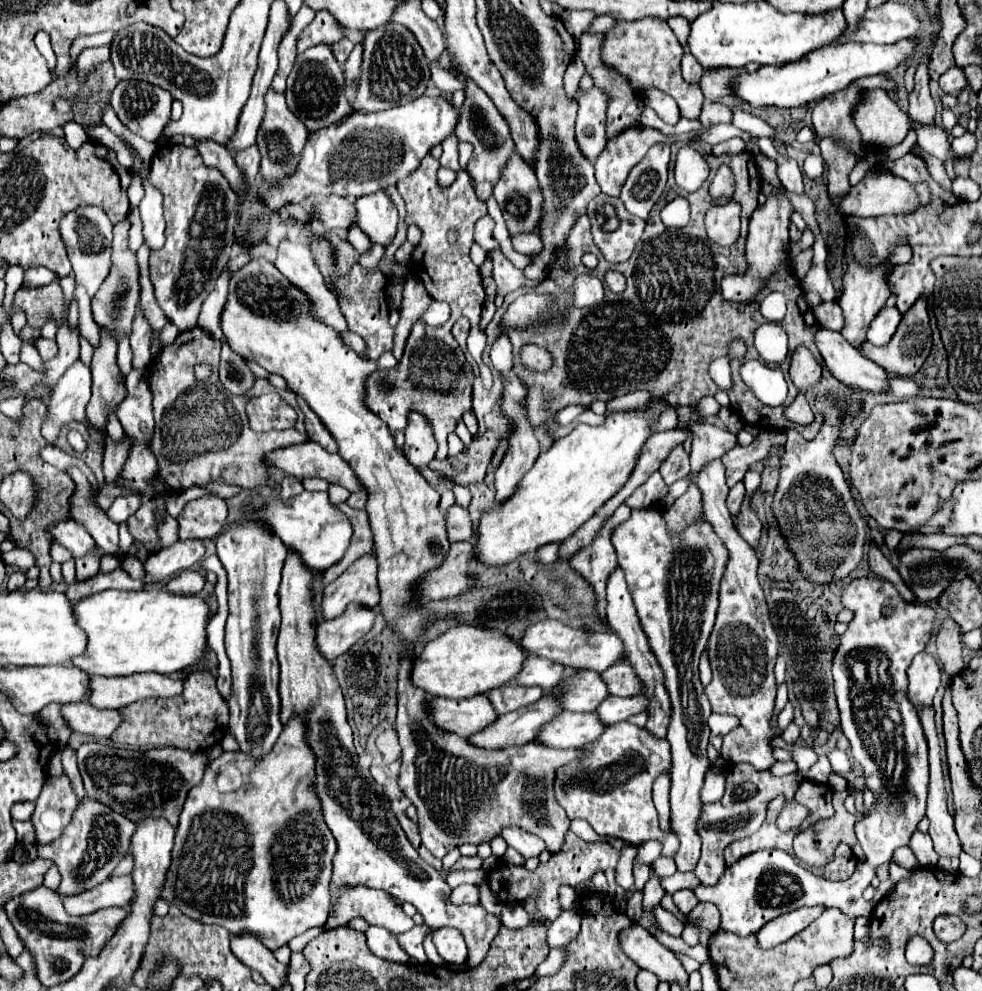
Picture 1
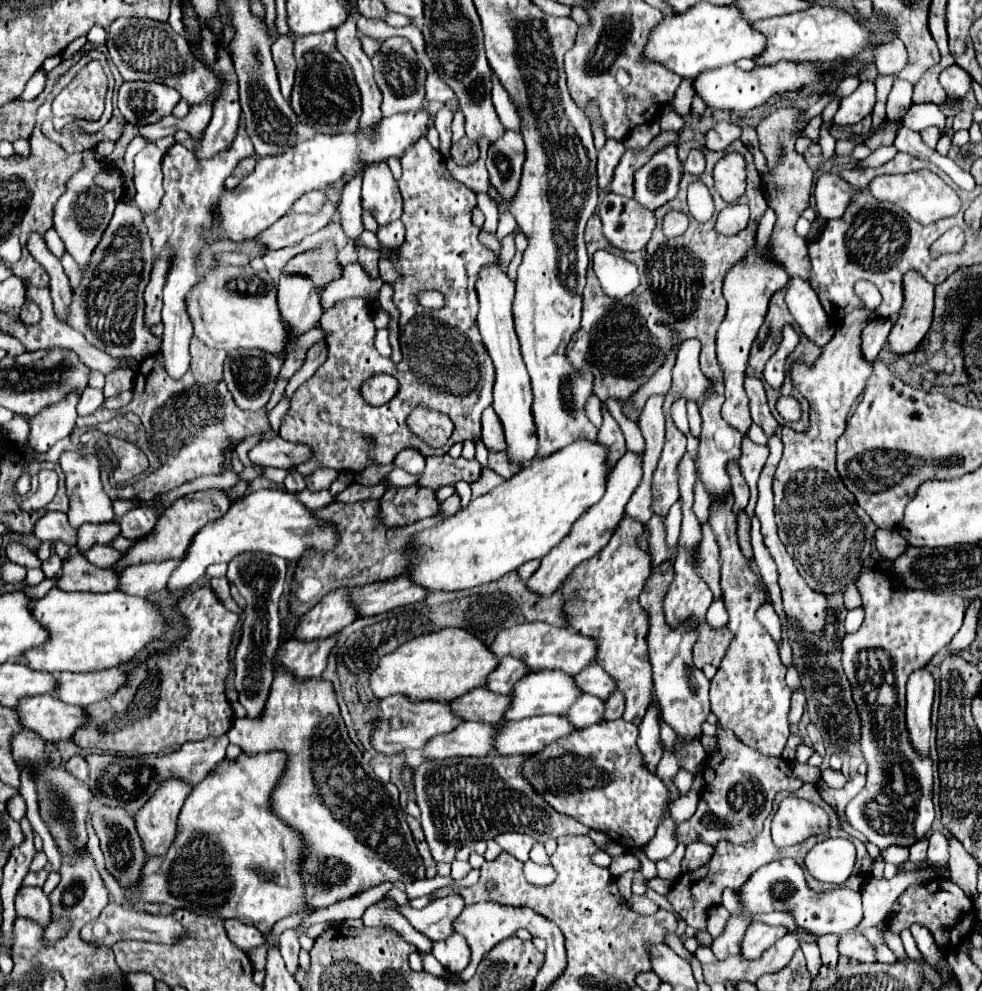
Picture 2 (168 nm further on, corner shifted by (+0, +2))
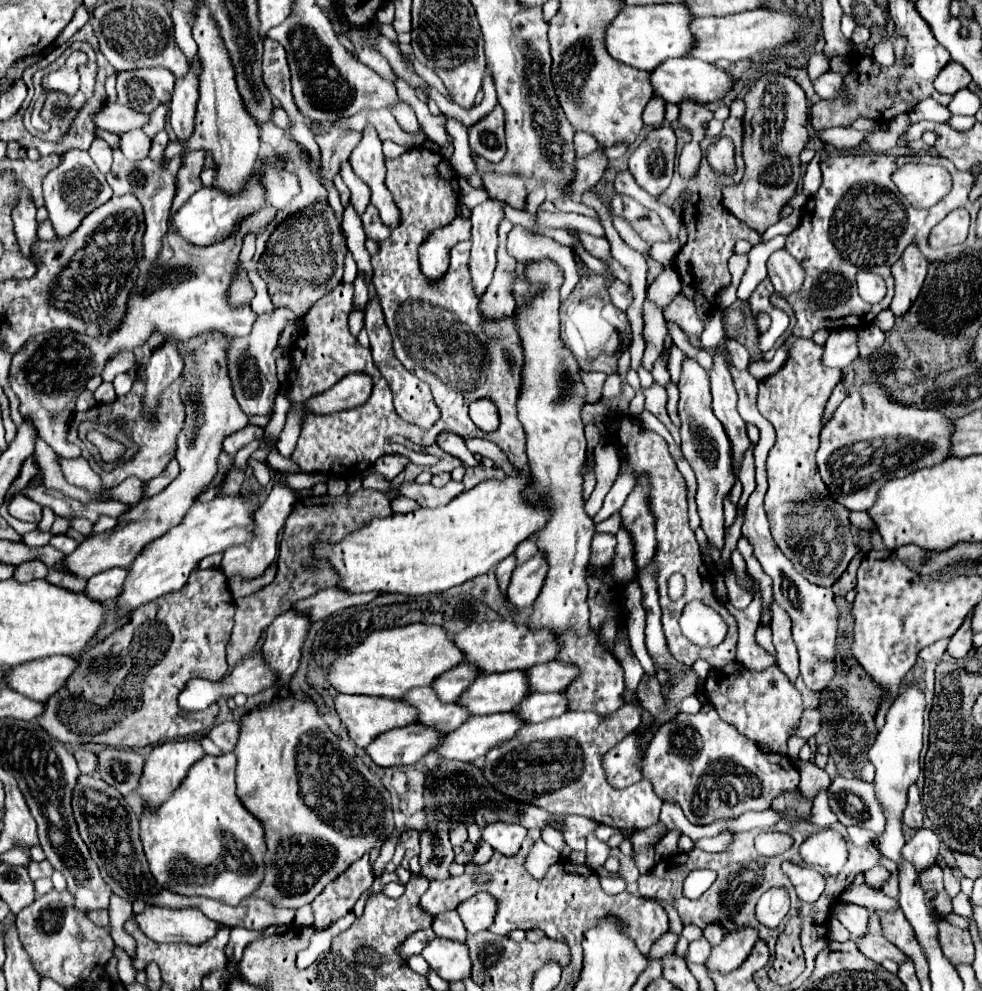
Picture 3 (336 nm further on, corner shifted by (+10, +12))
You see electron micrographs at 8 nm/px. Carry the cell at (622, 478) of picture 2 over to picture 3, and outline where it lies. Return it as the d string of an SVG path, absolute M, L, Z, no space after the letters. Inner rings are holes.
M538 552L532 560L528 560L524 566L514 570L508 586L508 600L520 610L530 608L536 596L540 594L544 576L546 576L546 564L544 564L544 556L540 556Z

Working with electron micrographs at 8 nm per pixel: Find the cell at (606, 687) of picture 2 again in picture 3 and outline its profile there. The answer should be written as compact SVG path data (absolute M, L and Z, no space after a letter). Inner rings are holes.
M546 662L524 670L528 676L528 692L562 692L574 678L578 668L572 664Z

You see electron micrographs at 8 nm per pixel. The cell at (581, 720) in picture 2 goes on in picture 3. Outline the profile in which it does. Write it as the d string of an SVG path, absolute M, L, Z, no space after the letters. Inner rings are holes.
M552 692L552 694L530 694L512 712L526 724L532 724L532 722L548 720L552 716L560 716L566 710L568 710L568 702L564 700L564 694Z

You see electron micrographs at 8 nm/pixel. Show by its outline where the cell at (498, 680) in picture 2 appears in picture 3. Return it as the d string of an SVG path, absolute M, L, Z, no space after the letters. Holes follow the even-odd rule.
M458 664L436 676L436 680L432 682L432 690L436 692L440 702L454 702L456 696L460 696L460 692L464 692L464 688L468 688L468 684L476 680L476 676L480 676L480 672L468 668L468 664Z

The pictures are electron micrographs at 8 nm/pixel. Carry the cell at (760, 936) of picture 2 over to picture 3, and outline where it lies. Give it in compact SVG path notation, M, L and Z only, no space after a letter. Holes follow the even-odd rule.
M744 928L740 932L730 932L730 934L726 934L726 938L720 946L712 948L704 966L712 972L728 974L728 972L736 970L748 958L756 940L758 940L758 936L756 936L756 930L752 930L752 928Z

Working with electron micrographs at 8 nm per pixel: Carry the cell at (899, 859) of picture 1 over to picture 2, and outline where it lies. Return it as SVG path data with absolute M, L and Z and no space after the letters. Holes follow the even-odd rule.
M888 846L882 852L882 856L884 856L886 862L890 862L894 866L900 866L900 864L904 864L908 860L908 848L904 848L904 846Z

